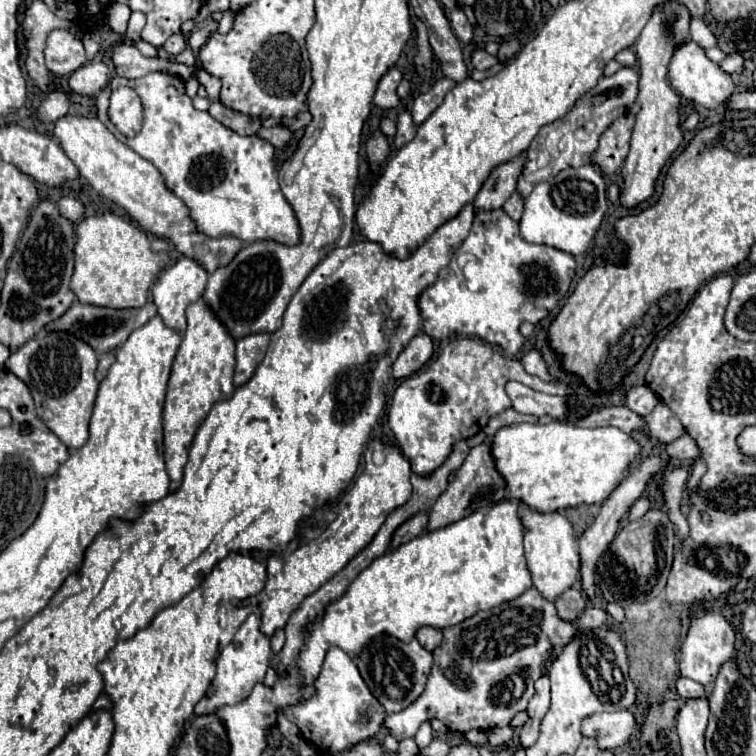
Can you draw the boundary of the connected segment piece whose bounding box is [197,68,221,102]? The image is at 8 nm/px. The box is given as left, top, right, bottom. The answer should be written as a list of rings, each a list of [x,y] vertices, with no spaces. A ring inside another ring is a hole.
[[[203,68],[197,70],[197,76],[199,76],[199,82],[207,88],[209,98],[217,102],[219,100],[219,92],[221,92],[221,80],[215,78],[215,76],[211,76],[211,74],[207,74]]]

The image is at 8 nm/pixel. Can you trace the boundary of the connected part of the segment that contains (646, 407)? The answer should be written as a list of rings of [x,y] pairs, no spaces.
[[[633,386],[625,394],[625,404],[639,416],[647,416],[659,404],[659,398],[647,386]]]

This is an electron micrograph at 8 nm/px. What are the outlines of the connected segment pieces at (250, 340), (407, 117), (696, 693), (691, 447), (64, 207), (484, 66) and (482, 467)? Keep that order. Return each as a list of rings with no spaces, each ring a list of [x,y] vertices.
[[[251,334],[237,340],[237,364],[233,374],[233,384],[241,386],[253,376],[257,364],[261,364],[269,346],[269,334]]]
[[[403,112],[403,114],[397,118],[397,134],[395,134],[393,144],[395,144],[397,148],[405,146],[409,140],[413,140],[415,132],[417,132],[417,126],[413,124],[411,114],[409,114],[409,112]]]
[[[679,678],[677,680],[677,692],[681,698],[701,698],[705,696],[705,686],[703,684],[697,684],[695,680],[689,680],[689,678]]]
[[[683,432],[683,436],[679,436],[675,442],[671,442],[665,450],[667,450],[669,458],[673,458],[673,460],[677,458],[679,462],[681,462],[681,460],[693,462],[693,460],[699,456],[699,448],[697,448],[695,440],[693,440],[687,432]]]
[[[65,196],[57,202],[57,208],[61,212],[61,216],[65,216],[69,222],[77,224],[81,218],[83,218],[83,204],[77,200],[77,198],[71,198],[71,196]]]
[[[477,50],[475,54],[473,54],[473,66],[477,68],[477,70],[489,70],[491,66],[495,66],[499,60],[495,58],[495,56],[491,56],[491,54],[487,54],[485,50]]]
[[[491,438],[481,442],[479,446],[471,448],[467,460],[463,462],[463,466],[457,470],[455,480],[449,482],[449,488],[439,496],[439,500],[429,508],[429,522],[427,522],[427,532],[433,532],[437,528],[443,528],[445,524],[453,524],[473,512],[477,512],[477,508],[485,508],[485,506],[493,506],[501,500],[507,498],[507,484],[503,480],[503,476],[497,472],[495,468],[495,460],[491,454]]]

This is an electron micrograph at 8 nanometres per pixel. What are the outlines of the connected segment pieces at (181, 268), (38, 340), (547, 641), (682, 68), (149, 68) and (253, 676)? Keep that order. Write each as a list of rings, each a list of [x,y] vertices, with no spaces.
[[[181,256],[175,264],[167,266],[155,280],[153,288],[151,288],[151,294],[153,294],[153,302],[157,304],[157,312],[159,316],[163,318],[163,322],[169,326],[169,328],[175,328],[177,332],[183,332],[185,326],[187,326],[187,320],[185,320],[185,308],[193,302],[197,302],[205,290],[205,284],[207,284],[207,270],[193,258],[187,258],[187,256]]]
[[[41,332],[11,354],[5,366],[29,386],[37,404],[37,416],[45,426],[55,432],[69,450],[81,448],[89,438],[91,410],[99,390],[99,382],[95,380],[97,354],[93,348],[69,332],[47,332],[45,336]]]
[[[529,588],[525,594],[511,602],[503,602],[497,608],[477,612],[475,616],[443,628],[443,642],[433,650],[433,668],[427,680],[427,686],[423,694],[407,708],[403,708],[397,714],[389,714],[383,720],[383,728],[397,740],[413,738],[423,722],[429,722],[433,718],[441,720],[451,732],[469,732],[473,728],[477,730],[491,730],[507,726],[513,716],[527,708],[527,702],[533,696],[533,684],[541,676],[541,666],[547,658],[547,650],[555,648],[561,650],[579,630],[591,630],[597,626],[603,626],[607,620],[607,612],[595,606],[587,606],[585,612],[577,618],[577,622],[567,624],[557,616],[557,610],[553,602],[545,600],[537,588]]]
[[[687,42],[679,50],[675,50],[673,60],[669,64],[669,82],[683,98],[689,98],[691,102],[705,108],[717,108],[725,104],[735,92],[731,74],[725,74],[715,62],[707,60],[703,48],[699,48],[695,42]]]
[[[119,44],[113,50],[113,66],[115,72],[127,80],[141,78],[149,72],[169,72],[173,76],[181,76],[183,80],[189,80],[195,74],[195,68],[185,64],[173,64],[167,58],[145,58],[133,44]]]
[[[251,614],[237,630],[235,638],[231,644],[227,644],[217,660],[215,660],[215,678],[207,690],[207,694],[197,702],[195,706],[195,716],[205,716],[205,714],[215,714],[221,706],[227,704],[237,704],[249,696],[255,684],[263,682],[263,676],[269,668],[269,658],[271,658],[271,648],[269,648],[269,638],[261,634],[259,630],[259,616]]]

